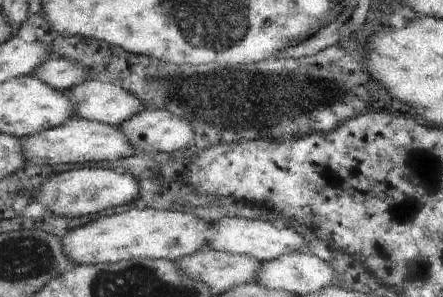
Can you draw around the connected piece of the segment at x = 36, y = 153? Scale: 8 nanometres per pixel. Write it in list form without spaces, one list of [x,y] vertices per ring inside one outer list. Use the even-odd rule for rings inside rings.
[[[76,114],[62,123],[60,127],[35,132],[33,135],[20,137],[24,142],[25,165],[33,164],[92,164],[114,160],[126,155],[126,150],[132,149],[124,132],[114,125],[105,125],[100,121],[91,121]]]

